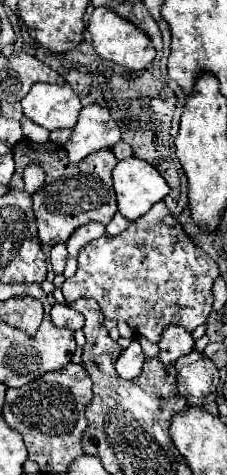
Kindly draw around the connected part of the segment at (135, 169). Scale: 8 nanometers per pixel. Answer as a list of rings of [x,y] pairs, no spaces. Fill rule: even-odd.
[[[134,156],[116,164],[112,170],[112,180],[118,198],[118,212],[128,222],[146,214],[152,204],[164,200],[170,192],[166,180],[158,174],[158,170]]]

